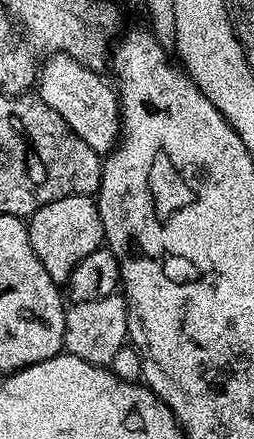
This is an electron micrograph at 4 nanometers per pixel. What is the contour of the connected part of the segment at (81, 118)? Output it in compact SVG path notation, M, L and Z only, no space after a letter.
M51 54L42 61L37 72L37 94L53 110L57 110L69 127L92 150L105 154L115 147L121 135L119 94L99 77L96 69L77 62L72 56Z

